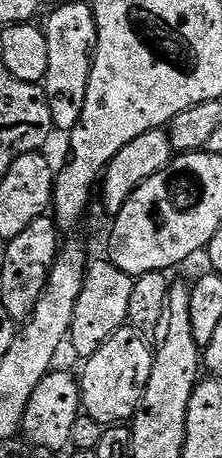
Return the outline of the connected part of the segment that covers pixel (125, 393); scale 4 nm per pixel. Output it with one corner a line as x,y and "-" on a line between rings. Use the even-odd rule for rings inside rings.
124,327
117,330
103,344
92,357
82,362
83,377
78,378
81,409
86,416
97,419
97,423
104,427
119,427
130,422
139,409
141,399
145,395
145,387
149,383
151,374
151,359
153,356
152,346
147,346
148,338
134,327

